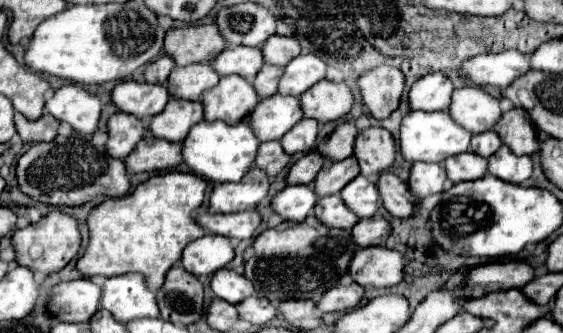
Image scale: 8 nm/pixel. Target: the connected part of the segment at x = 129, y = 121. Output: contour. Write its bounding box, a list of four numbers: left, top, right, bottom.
[106,112,146,160]

